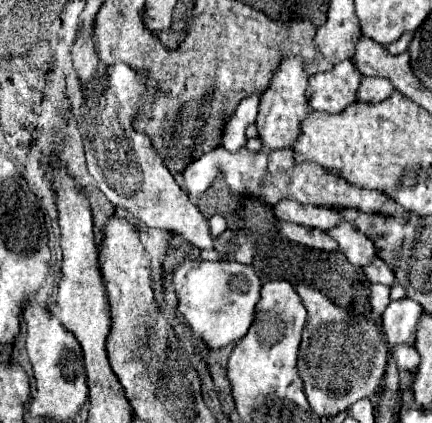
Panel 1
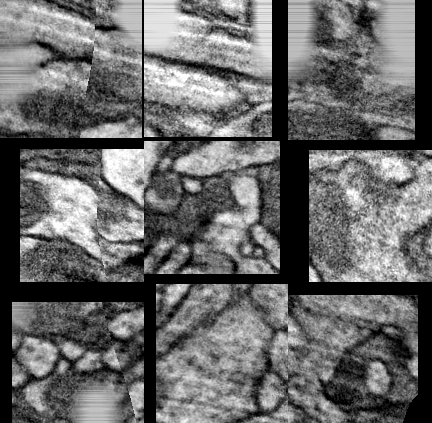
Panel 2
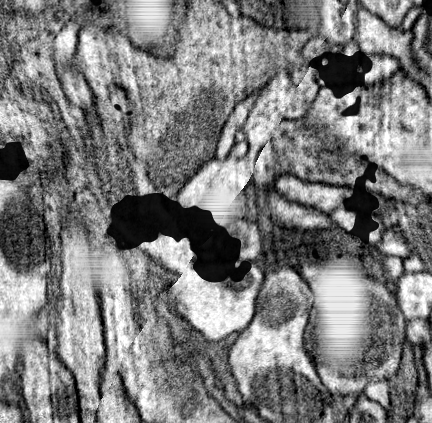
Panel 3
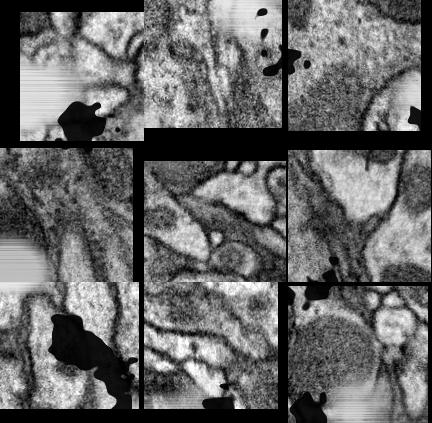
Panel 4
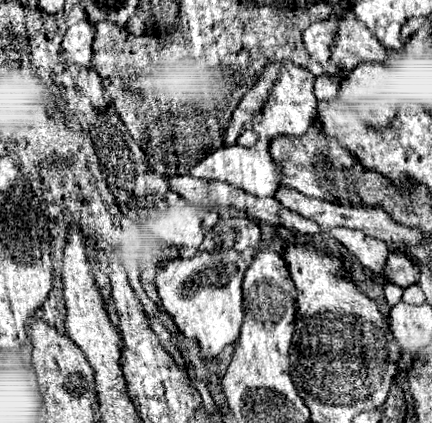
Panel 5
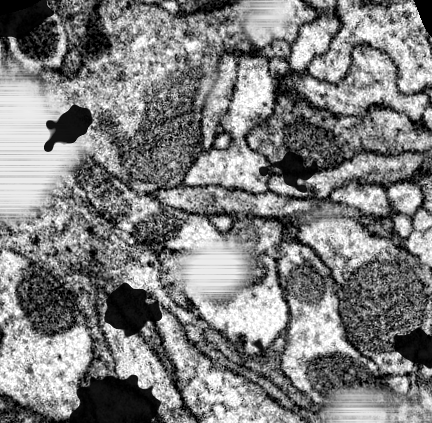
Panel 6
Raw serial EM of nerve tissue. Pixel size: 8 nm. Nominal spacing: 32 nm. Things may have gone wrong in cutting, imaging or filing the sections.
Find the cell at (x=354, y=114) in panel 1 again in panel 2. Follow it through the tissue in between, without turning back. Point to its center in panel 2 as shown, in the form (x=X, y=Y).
(x=198, y=386)

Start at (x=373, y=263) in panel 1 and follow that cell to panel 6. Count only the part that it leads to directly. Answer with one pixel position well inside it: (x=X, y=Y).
(x=404, y=197)

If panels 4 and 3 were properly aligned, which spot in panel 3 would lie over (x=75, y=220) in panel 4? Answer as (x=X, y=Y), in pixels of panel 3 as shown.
(x=80, y=230)

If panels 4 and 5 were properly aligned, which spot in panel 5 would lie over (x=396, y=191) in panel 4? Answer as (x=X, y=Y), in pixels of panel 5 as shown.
(x=241, y=313)

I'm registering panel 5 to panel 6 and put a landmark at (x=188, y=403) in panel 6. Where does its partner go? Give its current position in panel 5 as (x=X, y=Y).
(x=130, y=387)

